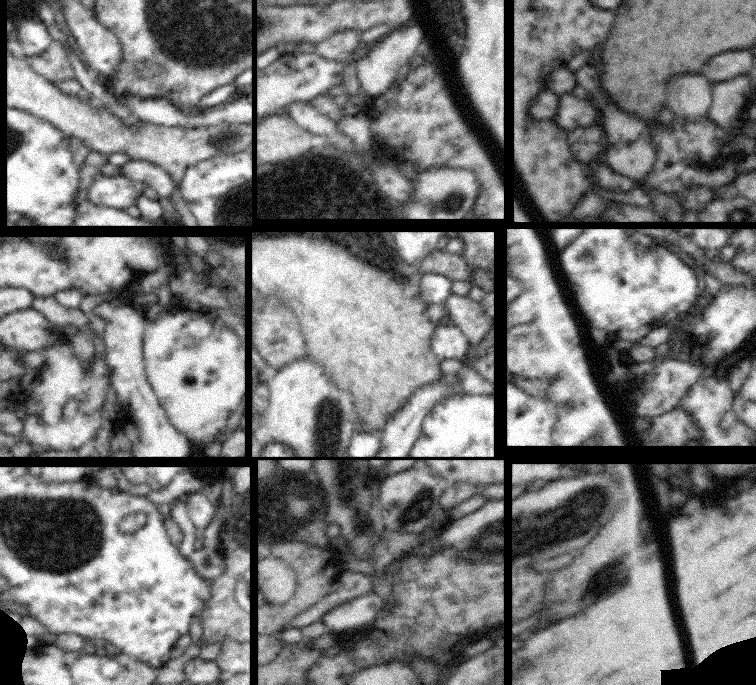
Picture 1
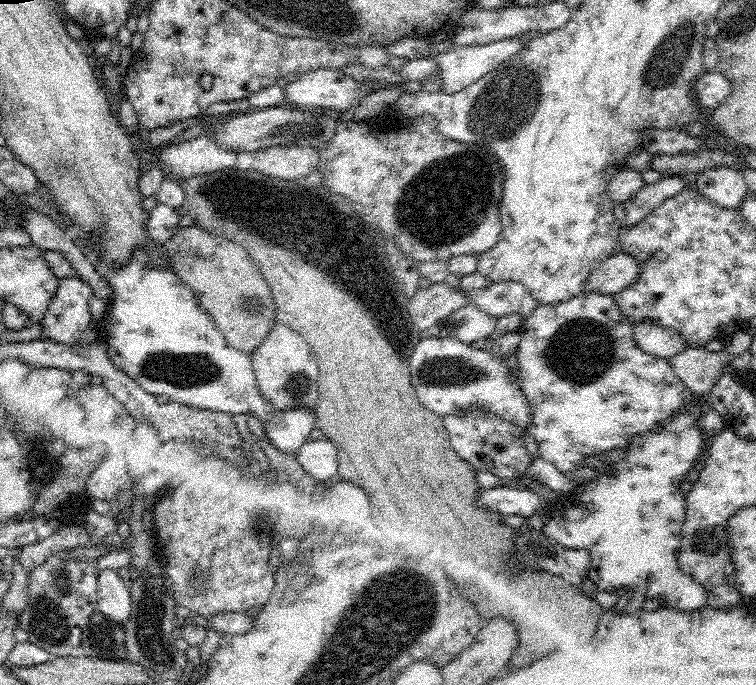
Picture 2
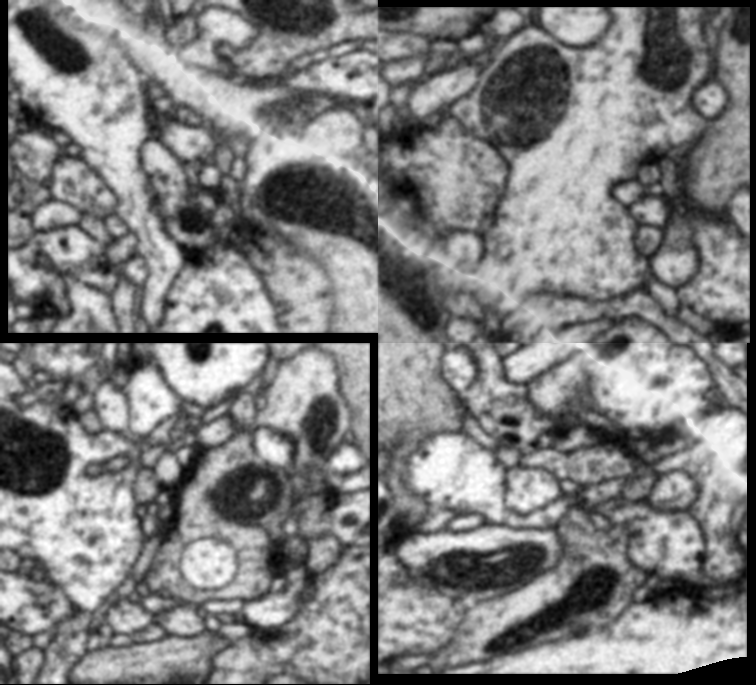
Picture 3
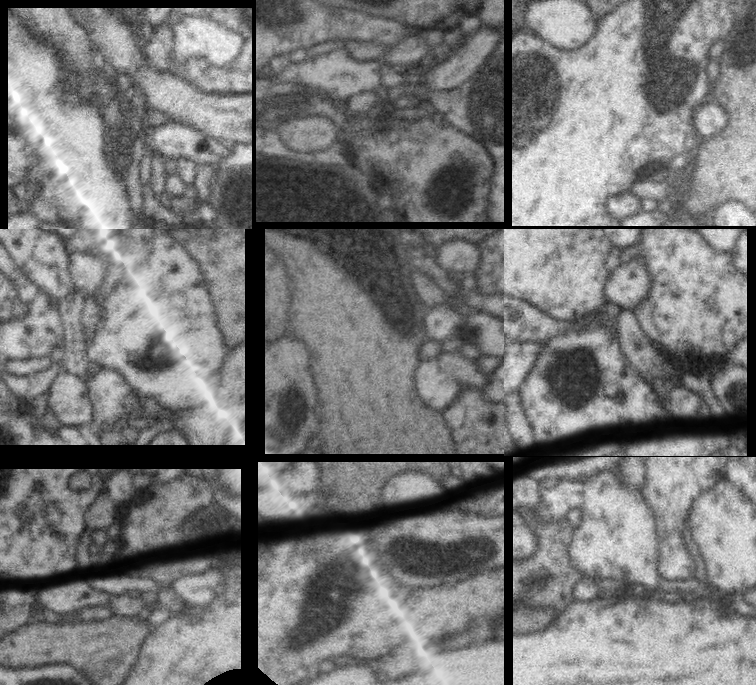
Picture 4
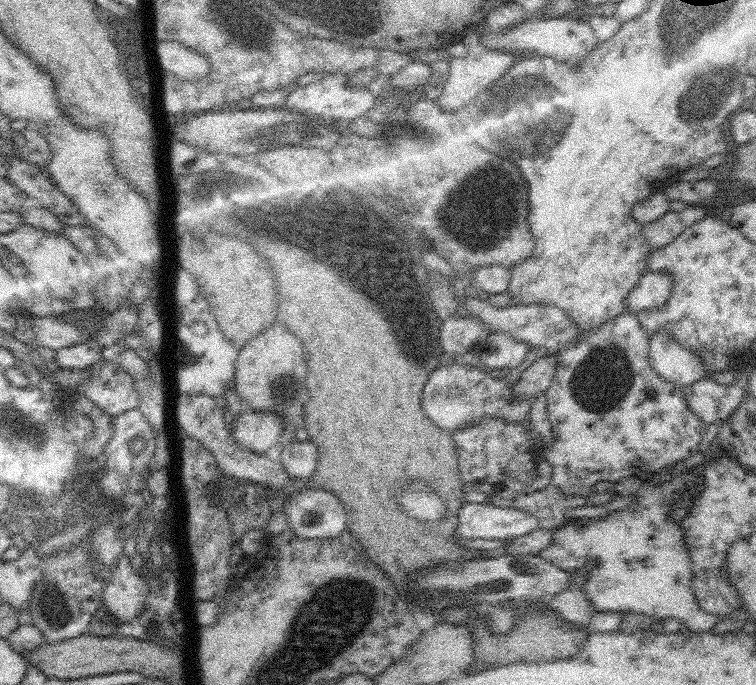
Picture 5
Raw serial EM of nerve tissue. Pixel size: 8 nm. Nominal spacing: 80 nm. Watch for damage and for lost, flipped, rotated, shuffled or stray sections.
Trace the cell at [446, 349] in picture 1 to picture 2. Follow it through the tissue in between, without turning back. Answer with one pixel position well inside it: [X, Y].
[445, 376]

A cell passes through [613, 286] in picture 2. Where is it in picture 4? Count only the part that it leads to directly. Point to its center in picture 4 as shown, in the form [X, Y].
[629, 285]

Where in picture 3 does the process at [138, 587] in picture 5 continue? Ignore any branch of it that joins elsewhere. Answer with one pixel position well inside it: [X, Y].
[125, 618]

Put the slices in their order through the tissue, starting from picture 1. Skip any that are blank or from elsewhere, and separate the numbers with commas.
1, 3, 4, 5, 2

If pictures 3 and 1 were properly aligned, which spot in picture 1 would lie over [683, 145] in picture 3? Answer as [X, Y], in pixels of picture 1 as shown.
[597, 41]

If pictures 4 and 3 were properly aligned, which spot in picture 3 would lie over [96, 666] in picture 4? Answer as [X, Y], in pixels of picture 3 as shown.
[161, 679]

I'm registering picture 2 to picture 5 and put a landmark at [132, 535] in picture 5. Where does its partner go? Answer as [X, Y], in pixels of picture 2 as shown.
[119, 561]

